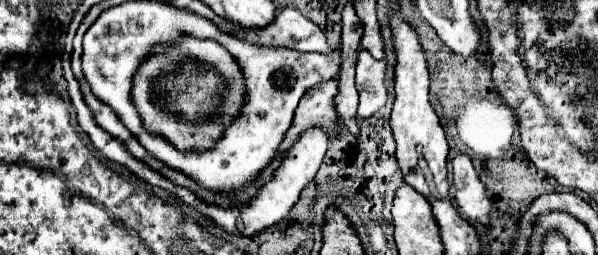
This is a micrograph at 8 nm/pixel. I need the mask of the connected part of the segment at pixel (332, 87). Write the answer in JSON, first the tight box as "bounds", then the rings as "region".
{"bounds":[281,82,339,152],"region":[[[337,82],[317,84],[311,90],[307,90],[307,94],[303,94],[297,106],[297,114],[293,118],[293,128],[287,130],[287,138],[281,144],[285,152],[295,142],[295,138],[299,138],[301,132],[311,126],[325,126],[325,130],[329,130],[329,136],[335,138],[335,132],[339,130],[337,112],[333,106],[335,94],[337,94]]]}

